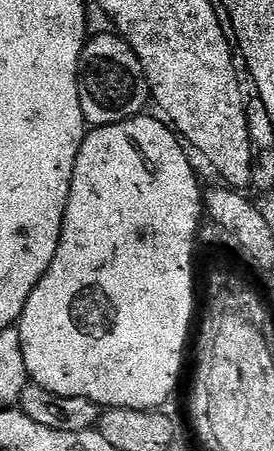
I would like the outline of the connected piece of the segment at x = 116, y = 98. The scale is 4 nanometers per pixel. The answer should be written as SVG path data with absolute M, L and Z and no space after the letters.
M105 33L99 37L91 36L82 49L80 66L80 107L86 116L87 126L115 125L139 116L147 104L151 104L150 84L146 81L144 67L132 51L132 47L122 37L114 33Z

